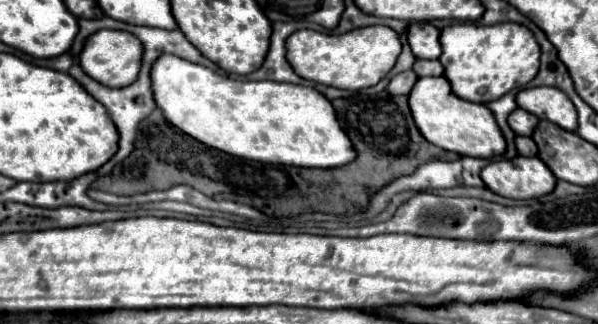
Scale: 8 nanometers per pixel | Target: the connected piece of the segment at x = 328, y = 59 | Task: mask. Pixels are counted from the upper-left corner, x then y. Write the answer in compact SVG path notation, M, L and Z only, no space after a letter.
M385 25L359 27L343 35L327 35L313 29L301 29L287 37L287 61L291 61L291 67L295 73L299 73L299 77L349 91L377 85L395 65L399 53L399 35Z

